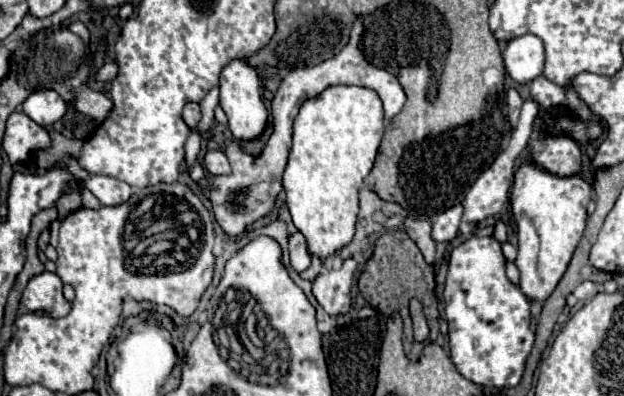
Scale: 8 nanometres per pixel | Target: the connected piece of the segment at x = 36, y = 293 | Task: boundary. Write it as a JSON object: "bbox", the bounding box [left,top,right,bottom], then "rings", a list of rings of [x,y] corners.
{"bbox":[21,271,71,319],"rings":[[[43,271],[29,279],[21,303],[29,311],[51,313],[53,319],[65,317],[71,311],[71,303],[63,297],[63,283],[55,273]]]}

